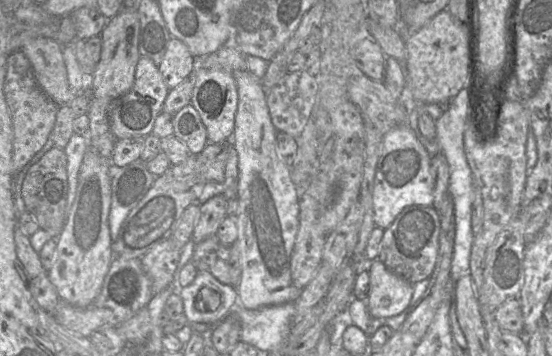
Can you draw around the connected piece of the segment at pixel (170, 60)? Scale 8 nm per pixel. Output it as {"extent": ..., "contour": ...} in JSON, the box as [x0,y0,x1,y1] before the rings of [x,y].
{"extent":[158,37,195,90],"contour":[[[172,37],[158,68],[165,84],[171,90],[195,70],[195,57],[181,40]]]}

